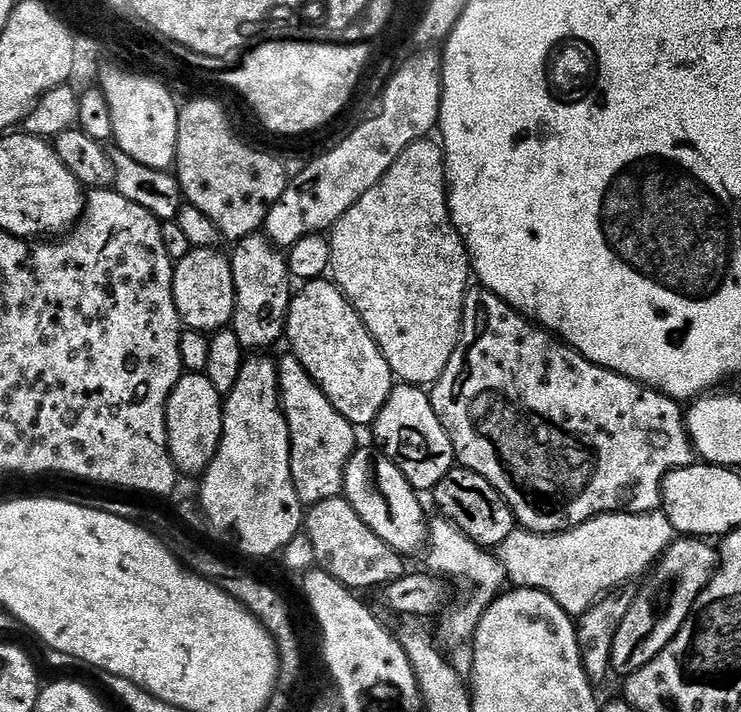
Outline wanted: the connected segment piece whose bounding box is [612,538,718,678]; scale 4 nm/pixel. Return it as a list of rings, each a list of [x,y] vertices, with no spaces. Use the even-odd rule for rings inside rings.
[[[680,538],[660,557],[651,573],[652,581],[639,589],[636,601],[626,618],[622,618],[622,626],[618,626],[618,634],[614,634],[612,672],[615,675],[627,678],[642,670],[642,666],[662,654],[662,650],[670,646],[674,634],[682,630],[682,622],[686,622],[698,594],[702,594],[704,587],[712,581],[718,567],[717,549],[708,544],[711,543],[700,538]]]

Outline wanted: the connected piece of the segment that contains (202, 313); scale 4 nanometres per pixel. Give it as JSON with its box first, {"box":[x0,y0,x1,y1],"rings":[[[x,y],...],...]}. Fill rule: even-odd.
{"box":[172,247,236,334],"rings":[[[215,247],[193,248],[186,258],[175,261],[172,273],[172,293],[180,319],[191,331],[215,334],[227,329],[236,309],[236,291],[232,261]]]}

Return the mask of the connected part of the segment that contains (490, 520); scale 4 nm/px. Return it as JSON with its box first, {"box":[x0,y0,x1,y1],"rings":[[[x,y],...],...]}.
{"box":[434,467,517,550],"rings":[[[452,467],[446,478],[438,482],[438,486],[434,489],[435,496],[436,508],[440,511],[437,513],[485,550],[499,549],[501,542],[511,532],[517,531],[516,515],[513,514],[506,498],[502,498],[502,494],[494,490],[494,486],[490,486],[490,482],[482,478],[482,474],[474,474],[474,470]]]}

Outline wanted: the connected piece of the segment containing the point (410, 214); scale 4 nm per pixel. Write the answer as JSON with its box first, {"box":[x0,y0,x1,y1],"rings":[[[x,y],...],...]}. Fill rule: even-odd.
{"box":[330,138,470,386],"rings":[[[425,138],[415,140],[382,174],[382,178],[342,218],[330,229],[330,239],[332,242],[332,267],[330,269],[331,279],[344,292],[344,297],[356,307],[356,312],[362,318],[362,322],[367,326],[368,333],[376,340],[376,344],[382,350],[386,362],[392,367],[393,377],[397,381],[405,384],[415,384],[417,386],[432,386],[439,380],[446,370],[454,350],[460,345],[460,329],[464,323],[464,294],[470,287],[470,261],[468,250],[464,247],[464,240],[458,234],[458,230],[452,224],[452,215],[448,213],[448,194],[446,191],[446,173],[444,170],[444,150],[435,139]]]}

